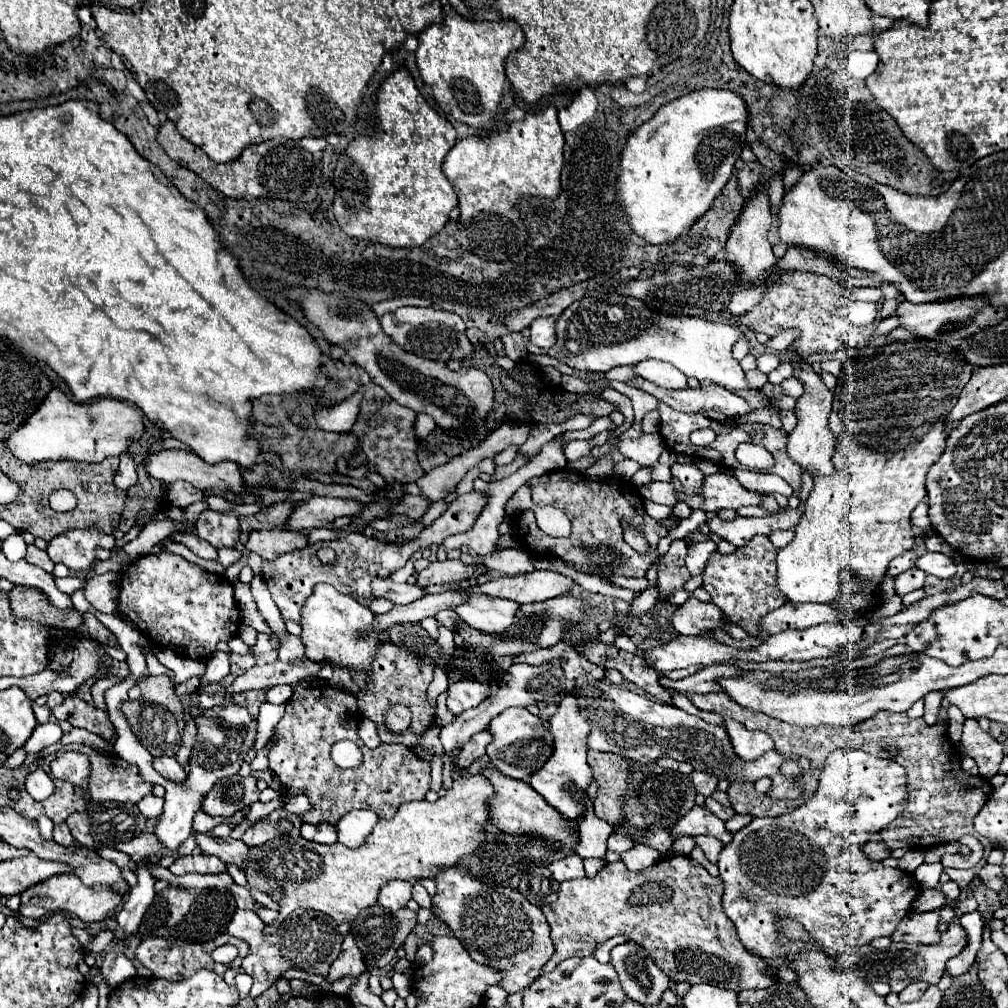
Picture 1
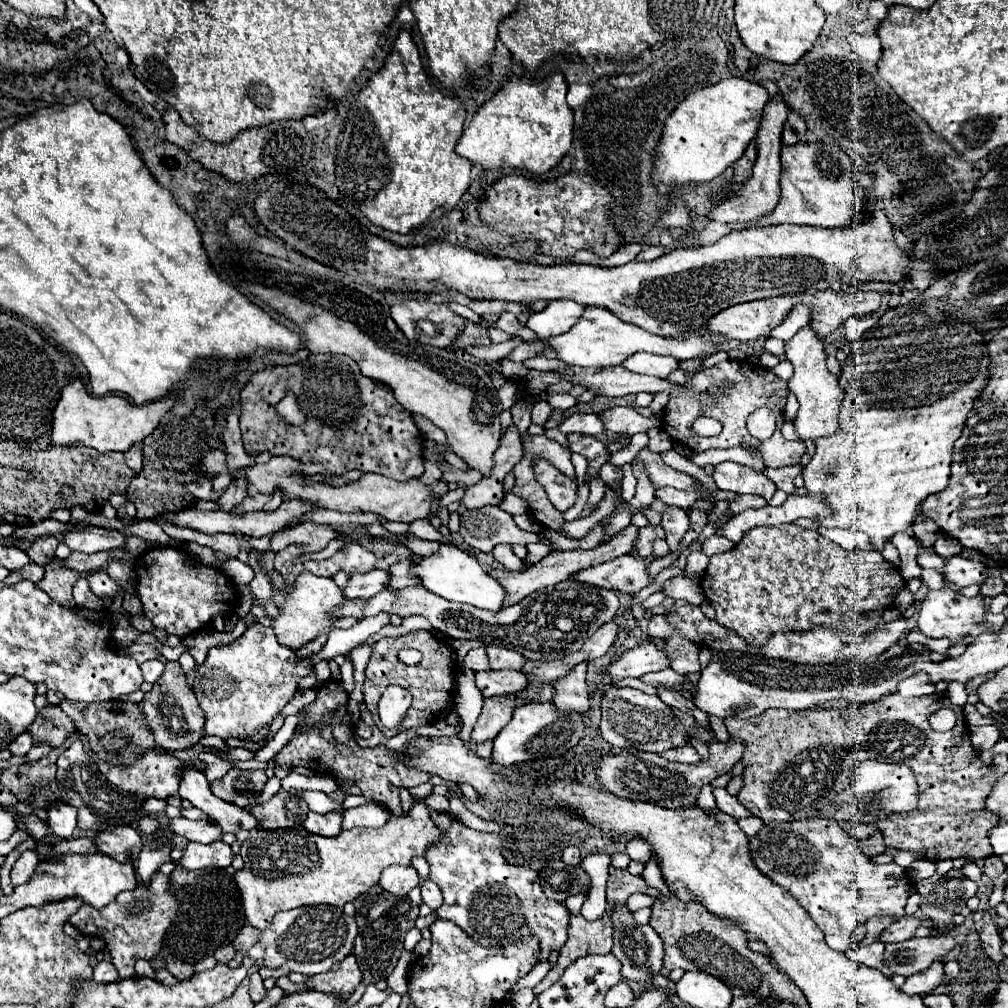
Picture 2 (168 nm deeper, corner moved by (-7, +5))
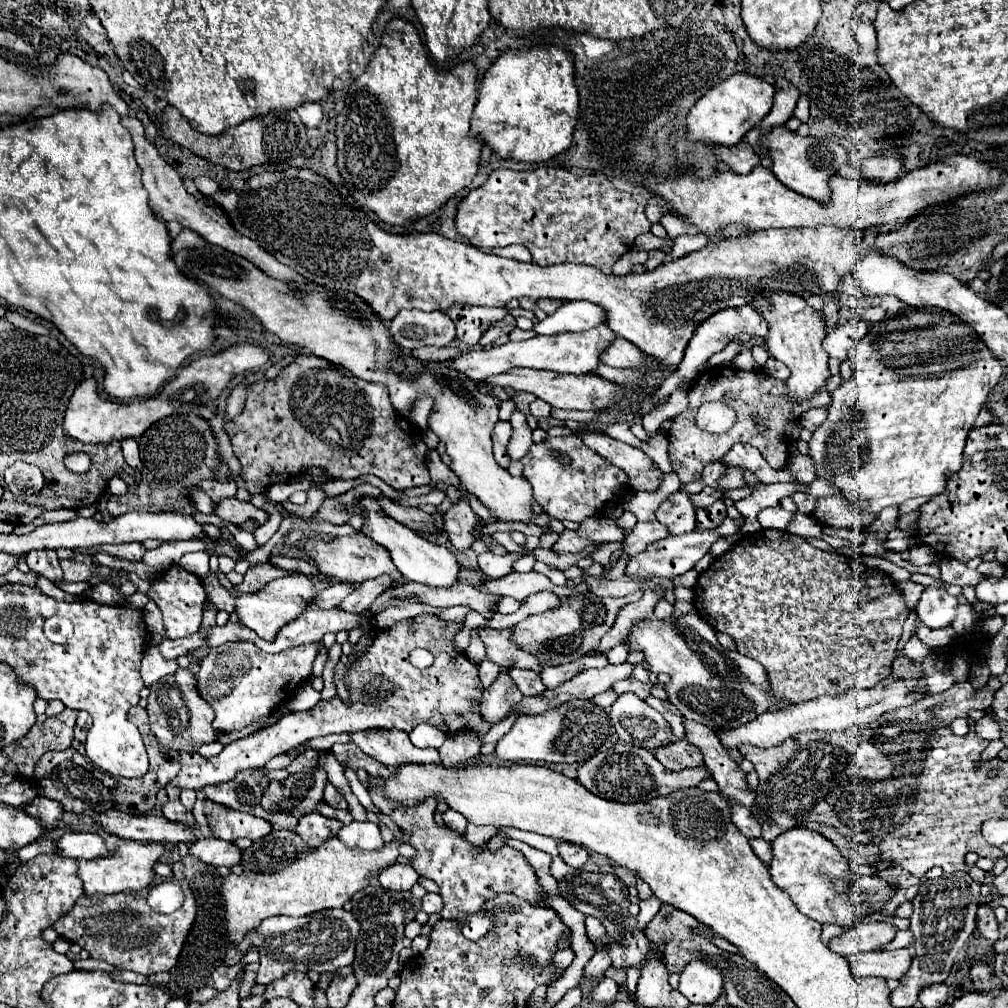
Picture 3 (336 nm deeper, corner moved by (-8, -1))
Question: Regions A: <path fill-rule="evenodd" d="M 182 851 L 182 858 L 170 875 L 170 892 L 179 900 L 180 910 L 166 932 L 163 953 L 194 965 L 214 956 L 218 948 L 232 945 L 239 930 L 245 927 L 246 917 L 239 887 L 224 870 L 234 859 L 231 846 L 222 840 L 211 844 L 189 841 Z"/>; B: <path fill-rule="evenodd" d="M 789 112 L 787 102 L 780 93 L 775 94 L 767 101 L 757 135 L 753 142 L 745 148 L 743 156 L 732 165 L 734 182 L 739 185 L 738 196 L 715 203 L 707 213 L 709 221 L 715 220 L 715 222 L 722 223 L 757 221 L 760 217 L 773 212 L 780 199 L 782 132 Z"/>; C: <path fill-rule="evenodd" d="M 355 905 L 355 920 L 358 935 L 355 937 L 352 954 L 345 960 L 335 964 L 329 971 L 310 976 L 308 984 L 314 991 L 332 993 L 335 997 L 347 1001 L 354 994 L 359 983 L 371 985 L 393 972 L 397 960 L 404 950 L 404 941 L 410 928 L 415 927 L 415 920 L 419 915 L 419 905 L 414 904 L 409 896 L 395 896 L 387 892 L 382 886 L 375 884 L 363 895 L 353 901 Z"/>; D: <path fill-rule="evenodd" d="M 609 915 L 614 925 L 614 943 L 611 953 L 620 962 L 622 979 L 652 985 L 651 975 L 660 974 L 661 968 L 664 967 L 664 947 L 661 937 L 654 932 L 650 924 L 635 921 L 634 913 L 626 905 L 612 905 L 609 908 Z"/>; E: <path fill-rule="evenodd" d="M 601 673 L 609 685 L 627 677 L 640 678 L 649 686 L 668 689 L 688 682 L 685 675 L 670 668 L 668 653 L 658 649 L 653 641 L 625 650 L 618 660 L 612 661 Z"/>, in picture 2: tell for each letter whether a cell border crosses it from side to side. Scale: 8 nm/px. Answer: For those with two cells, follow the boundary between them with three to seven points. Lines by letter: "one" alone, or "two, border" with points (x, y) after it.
A: two, border (177, 864), (186, 869), (205, 867), (221, 867), (223, 869)
B: two, border (753, 141), (756, 148), (756, 159), (752, 165), (751, 175), (739, 186)
C: two, border (352, 952), (361, 973), (361, 982)
D: one
E: two, border (669, 667), (650, 671), (639, 677)

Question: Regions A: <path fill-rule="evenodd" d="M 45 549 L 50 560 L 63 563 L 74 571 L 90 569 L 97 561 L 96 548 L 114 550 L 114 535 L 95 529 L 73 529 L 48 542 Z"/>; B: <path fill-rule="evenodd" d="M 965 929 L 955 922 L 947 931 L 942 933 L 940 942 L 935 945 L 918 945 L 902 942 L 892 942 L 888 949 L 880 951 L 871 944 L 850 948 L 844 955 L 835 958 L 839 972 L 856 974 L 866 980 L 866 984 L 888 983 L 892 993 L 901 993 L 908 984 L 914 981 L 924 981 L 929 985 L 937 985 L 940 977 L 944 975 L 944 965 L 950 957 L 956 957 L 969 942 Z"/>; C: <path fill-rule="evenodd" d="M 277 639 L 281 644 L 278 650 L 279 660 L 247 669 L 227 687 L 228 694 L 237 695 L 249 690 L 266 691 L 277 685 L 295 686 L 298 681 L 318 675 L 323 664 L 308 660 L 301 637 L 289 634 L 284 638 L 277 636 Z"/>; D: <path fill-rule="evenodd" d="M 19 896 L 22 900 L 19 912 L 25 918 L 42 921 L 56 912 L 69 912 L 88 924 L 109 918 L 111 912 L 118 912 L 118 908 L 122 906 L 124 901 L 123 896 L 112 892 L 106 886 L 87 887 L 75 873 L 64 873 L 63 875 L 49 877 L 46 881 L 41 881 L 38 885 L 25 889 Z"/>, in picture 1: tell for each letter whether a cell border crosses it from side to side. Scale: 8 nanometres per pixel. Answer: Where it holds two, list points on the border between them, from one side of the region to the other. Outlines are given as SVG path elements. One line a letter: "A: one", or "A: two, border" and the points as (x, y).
A: one
B: one
C: two, border (279, 660), (281, 659), (284, 662), (307, 660)
D: one

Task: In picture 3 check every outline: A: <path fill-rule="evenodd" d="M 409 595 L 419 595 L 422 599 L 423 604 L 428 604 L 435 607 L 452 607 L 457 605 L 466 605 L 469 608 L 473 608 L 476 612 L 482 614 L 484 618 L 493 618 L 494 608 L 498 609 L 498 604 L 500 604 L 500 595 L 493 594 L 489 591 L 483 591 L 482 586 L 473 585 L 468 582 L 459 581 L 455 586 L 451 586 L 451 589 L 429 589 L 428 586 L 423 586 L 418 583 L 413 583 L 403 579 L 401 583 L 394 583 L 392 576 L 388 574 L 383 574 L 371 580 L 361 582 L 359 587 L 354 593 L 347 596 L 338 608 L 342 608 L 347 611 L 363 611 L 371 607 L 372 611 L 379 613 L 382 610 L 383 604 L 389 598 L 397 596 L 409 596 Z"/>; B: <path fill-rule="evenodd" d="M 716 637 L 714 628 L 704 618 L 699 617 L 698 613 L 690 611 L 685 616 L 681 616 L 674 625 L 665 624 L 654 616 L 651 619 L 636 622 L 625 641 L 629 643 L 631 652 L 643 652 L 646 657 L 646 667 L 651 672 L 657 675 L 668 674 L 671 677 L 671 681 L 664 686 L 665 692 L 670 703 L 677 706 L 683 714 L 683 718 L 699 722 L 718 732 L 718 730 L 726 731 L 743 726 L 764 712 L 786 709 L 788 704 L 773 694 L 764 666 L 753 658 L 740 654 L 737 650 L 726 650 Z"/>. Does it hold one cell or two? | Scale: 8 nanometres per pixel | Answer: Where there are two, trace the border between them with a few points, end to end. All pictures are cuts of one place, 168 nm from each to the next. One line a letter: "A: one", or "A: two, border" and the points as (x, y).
A: two, border (395, 583), (386, 592), (382, 593), (371, 606)
B: one

